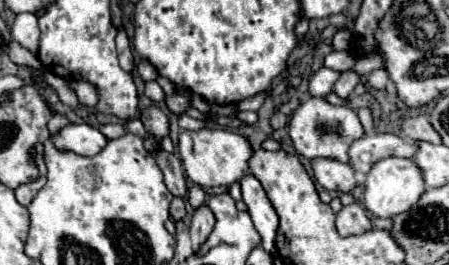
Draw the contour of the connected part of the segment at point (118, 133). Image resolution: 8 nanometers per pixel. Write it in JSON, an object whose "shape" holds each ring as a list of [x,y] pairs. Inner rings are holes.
{"shape":[[[106,123],[106,125],[100,125],[98,127],[108,139],[116,139],[116,137],[122,137],[126,133],[126,129],[120,125],[120,123]]]}

